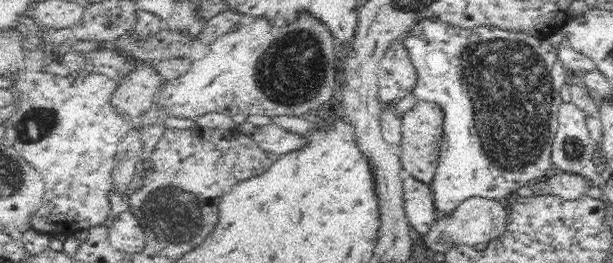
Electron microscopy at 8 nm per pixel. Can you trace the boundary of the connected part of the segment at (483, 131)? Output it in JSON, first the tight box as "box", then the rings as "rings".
{"box":[406,20,561,221],"rings":[[[422,20],[412,28],[412,38],[406,41],[406,46],[415,63],[418,80],[411,101],[435,101],[441,103],[445,110],[443,142],[439,148],[433,178],[428,182],[433,197],[435,221],[443,220],[443,217],[447,220],[468,198],[504,200],[521,186],[532,185],[552,173],[550,146],[559,128],[557,108],[560,106],[555,104],[559,104],[557,98],[561,95],[551,88],[551,78],[543,66],[545,62],[533,48],[525,44],[525,40],[530,37],[525,36],[525,33],[508,32],[492,26],[465,29],[433,20]]]}

